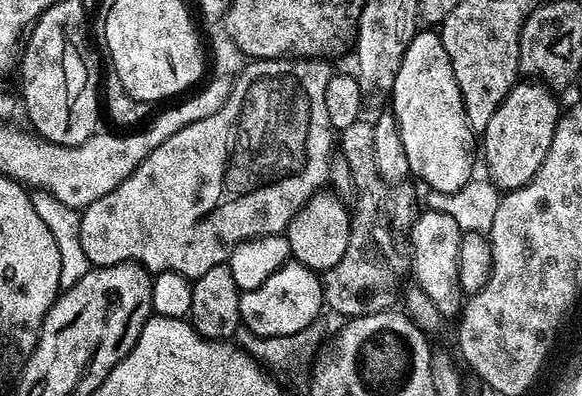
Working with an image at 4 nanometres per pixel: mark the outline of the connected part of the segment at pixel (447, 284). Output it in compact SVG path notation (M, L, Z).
M425 210L414 220L407 233L411 249L411 276L445 318L456 317L463 307L463 293L457 283L457 263L463 233L451 215Z

